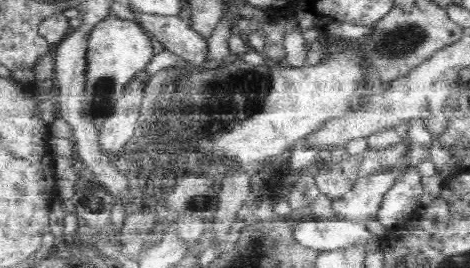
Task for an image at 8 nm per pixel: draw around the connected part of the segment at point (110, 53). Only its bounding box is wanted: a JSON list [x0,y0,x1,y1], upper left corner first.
[86,16,155,118]

